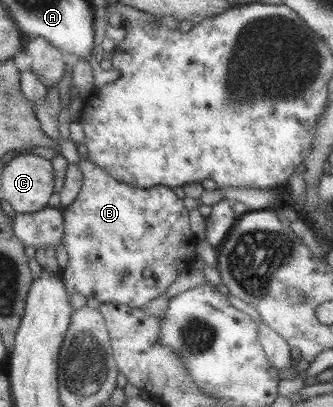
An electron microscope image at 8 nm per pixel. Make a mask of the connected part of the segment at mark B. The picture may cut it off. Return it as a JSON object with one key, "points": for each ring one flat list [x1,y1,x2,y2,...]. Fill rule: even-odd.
{"points":[[80,158,77,164,78,168,80,168,80,174,82,174,82,185,80,185,80,191,76,199,64,208,63,214,62,240,68,254,67,265,61,270,65,282,64,286,69,294,78,292,80,296,95,298,100,303,114,302,141,309,153,298,160,296,160,294,165,294,166,289,174,282,178,273,182,272,182,270,190,269,193,261,197,258,197,254,194,252,196,238,189,229,188,212,184,208,184,202,174,194,169,186,156,185,148,188,140,188,138,186,124,184,124,182,118,182,116,178,108,176,104,170,100,170,98,166,94,166,88,159]]}

